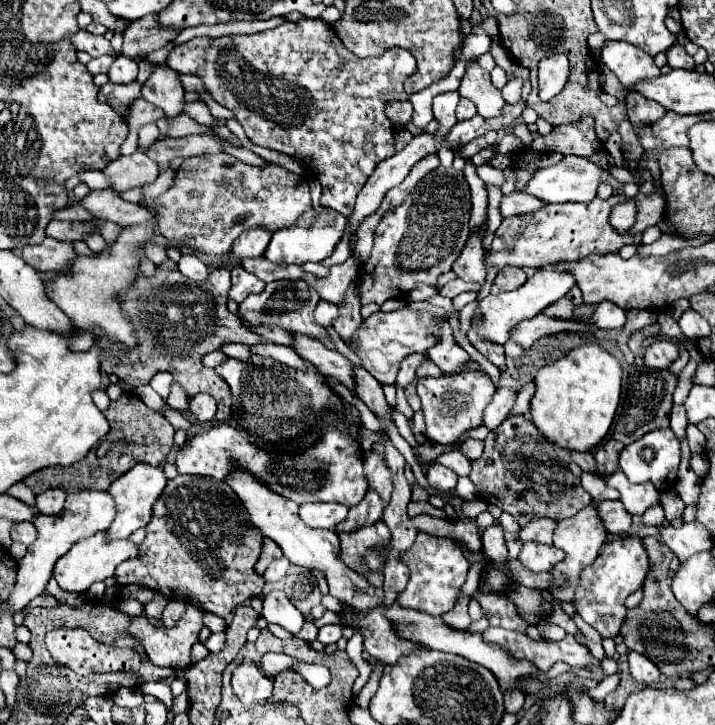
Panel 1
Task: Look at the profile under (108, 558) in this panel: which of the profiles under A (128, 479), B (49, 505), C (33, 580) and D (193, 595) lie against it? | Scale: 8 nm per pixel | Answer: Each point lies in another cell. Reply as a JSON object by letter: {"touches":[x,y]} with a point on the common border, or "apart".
{"A":{"touches":[113,539]},"B":"apart","C":{"touches":[71,547]},"D":{"touches":[126,560]}}

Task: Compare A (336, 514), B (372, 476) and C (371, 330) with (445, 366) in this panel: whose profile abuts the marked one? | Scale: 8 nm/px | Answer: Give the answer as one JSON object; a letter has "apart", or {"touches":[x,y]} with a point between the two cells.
{"A":"apart","B":"apart","C":{"touches":[434,341]}}

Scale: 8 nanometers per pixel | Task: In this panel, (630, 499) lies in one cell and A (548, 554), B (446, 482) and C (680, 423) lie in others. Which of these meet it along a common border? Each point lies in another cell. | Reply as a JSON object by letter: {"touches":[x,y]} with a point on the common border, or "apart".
{"A":"apart","B":"apart","C":"apart"}

